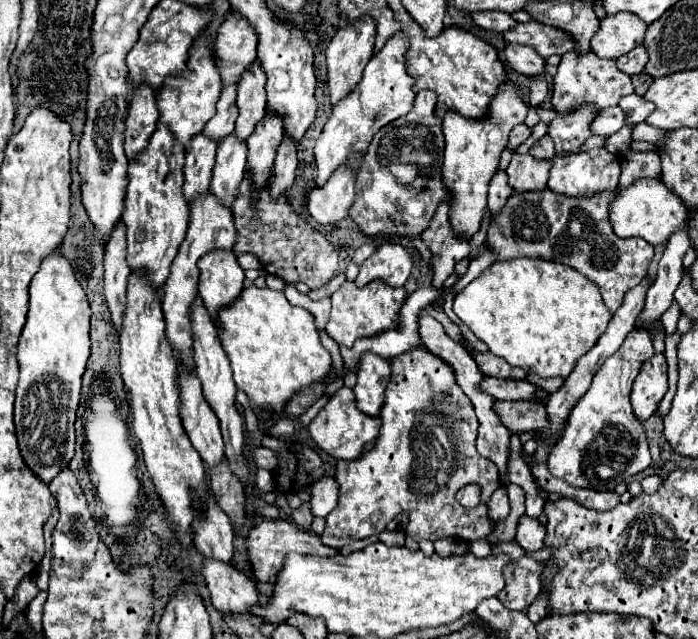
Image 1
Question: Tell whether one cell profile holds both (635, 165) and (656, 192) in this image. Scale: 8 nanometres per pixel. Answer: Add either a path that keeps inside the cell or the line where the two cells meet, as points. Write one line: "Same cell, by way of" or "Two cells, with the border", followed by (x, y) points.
Two cells, with the border (619, 188), (628, 188), (632, 183), (634, 183), (635, 180), (641, 178), (659, 178)

